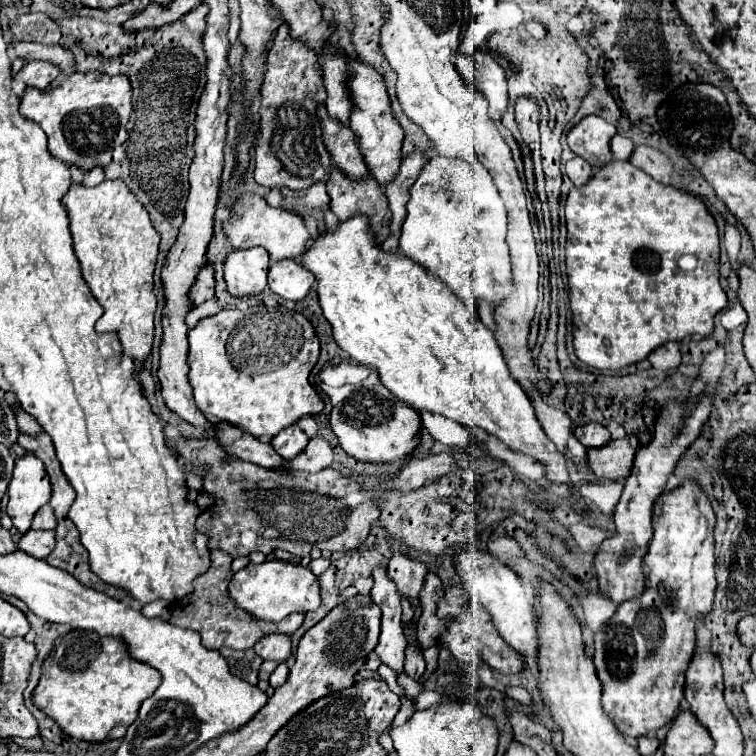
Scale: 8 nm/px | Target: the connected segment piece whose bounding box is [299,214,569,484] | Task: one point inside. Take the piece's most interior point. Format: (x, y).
(387, 312)

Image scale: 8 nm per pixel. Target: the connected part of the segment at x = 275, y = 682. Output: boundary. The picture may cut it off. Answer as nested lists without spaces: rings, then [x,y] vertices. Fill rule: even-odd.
[[[279,664],[279,666],[275,668],[275,672],[271,674],[271,678],[269,678],[269,684],[271,684],[273,688],[279,688],[281,684],[285,684],[287,676],[289,676],[289,668],[287,668],[287,664]]]

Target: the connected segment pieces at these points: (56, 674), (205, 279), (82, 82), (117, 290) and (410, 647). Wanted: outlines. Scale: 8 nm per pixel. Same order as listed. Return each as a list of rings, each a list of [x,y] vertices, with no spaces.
[[[71,630],[57,638],[55,650],[51,650],[49,658],[45,660],[41,680],[33,690],[33,704],[43,714],[53,718],[67,736],[85,742],[105,742],[105,740],[123,738],[131,722],[137,718],[139,706],[143,704],[145,698],[149,698],[157,690],[159,682],[161,682],[159,670],[155,670],[149,664],[143,664],[141,660],[135,660],[127,652],[127,646],[121,638],[117,636],[103,638],[97,632]]]
[[[205,264],[205,266],[203,266],[203,270],[199,272],[197,280],[193,282],[191,290],[189,290],[189,300],[191,300],[191,304],[193,304],[193,306],[199,306],[199,304],[203,304],[205,300],[213,298],[213,294],[215,294],[215,292],[213,292],[213,288],[215,288],[215,280],[213,280],[213,266]]]
[[[31,60],[23,64],[23,68],[15,74],[15,80],[21,80],[33,88],[27,88],[21,96],[21,114],[43,128],[51,156],[63,160],[69,166],[77,166],[83,172],[89,172],[97,166],[107,166],[113,160],[113,148],[127,140],[131,84],[123,74],[107,76],[95,72],[75,72],[65,76],[59,72],[61,70],[49,62]]]
[[[105,180],[93,188],[71,184],[63,196],[63,204],[67,206],[81,274],[105,310],[95,330],[117,332],[125,354],[135,358],[137,370],[141,370],[143,360],[151,354],[155,336],[153,316],[157,298],[153,294],[153,270],[159,254],[159,232],[153,228],[149,212],[123,180]]]
[[[407,644],[403,668],[405,668],[405,672],[407,672],[411,678],[415,678],[415,680],[419,680],[419,678],[423,676],[423,672],[425,672],[425,658],[423,658],[421,648],[419,648],[417,644]]]

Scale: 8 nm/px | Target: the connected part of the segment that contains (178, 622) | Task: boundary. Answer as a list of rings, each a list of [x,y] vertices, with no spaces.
[[[213,550],[211,562],[213,562],[213,566],[209,568],[209,572],[205,572],[203,576],[199,576],[195,580],[195,592],[187,598],[187,602],[181,602],[181,606],[173,608],[173,614],[169,620],[175,626],[191,628],[191,630],[199,632],[205,648],[219,650],[221,646],[229,646],[233,650],[249,650],[249,648],[253,648],[253,644],[259,638],[263,638],[263,634],[273,634],[273,632],[293,634],[303,624],[303,614],[289,614],[287,618],[271,624],[271,622],[259,622],[251,614],[247,614],[247,610],[237,608],[227,590],[227,586],[235,574],[231,570],[233,558],[223,550]]]

